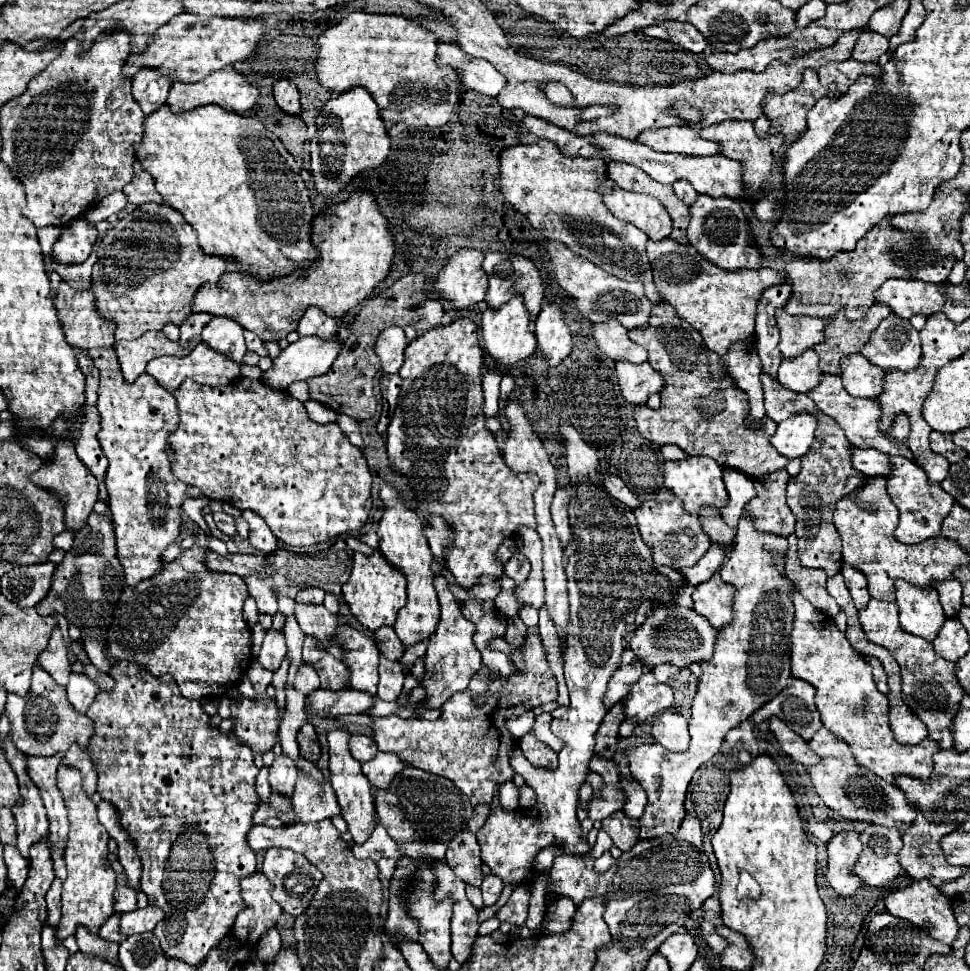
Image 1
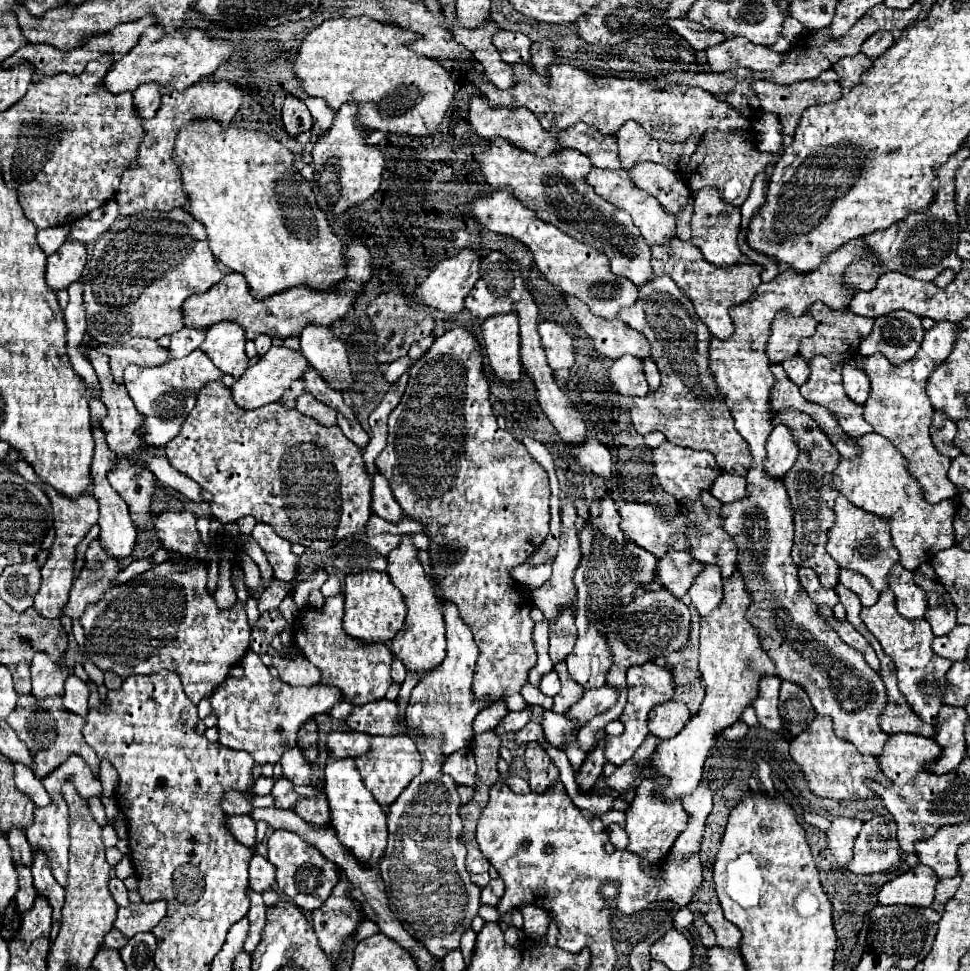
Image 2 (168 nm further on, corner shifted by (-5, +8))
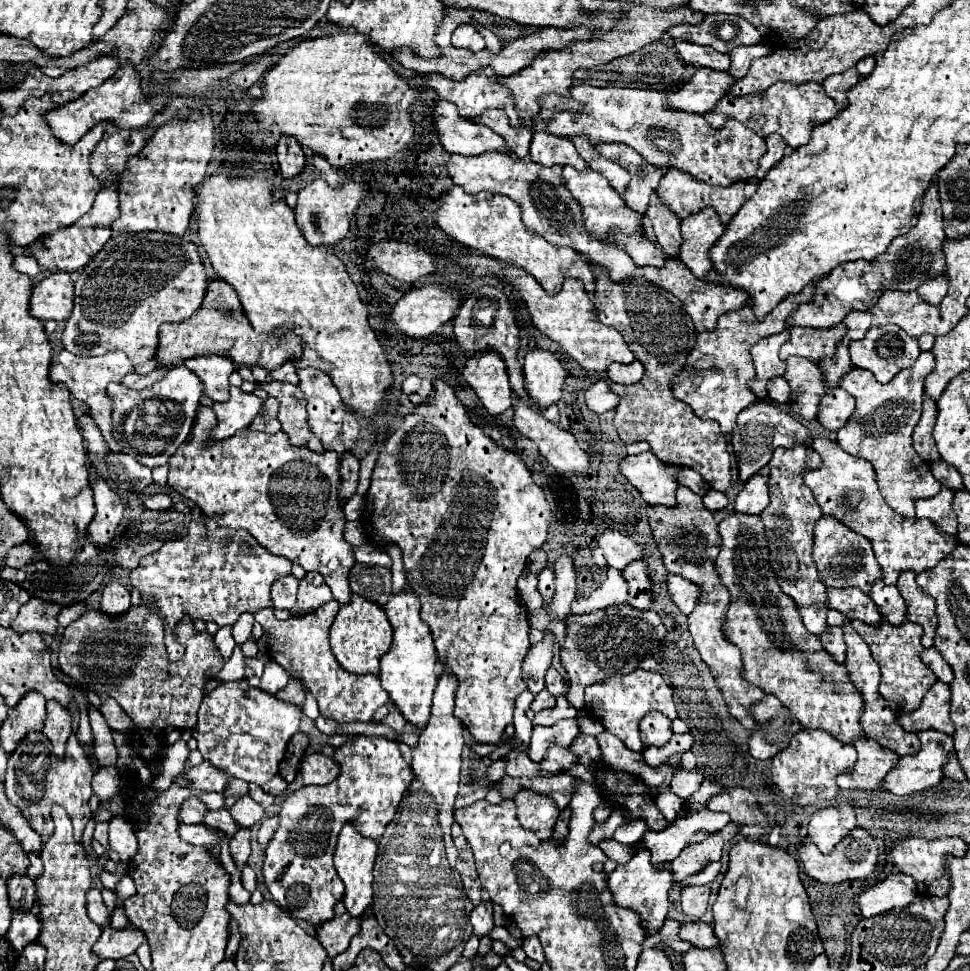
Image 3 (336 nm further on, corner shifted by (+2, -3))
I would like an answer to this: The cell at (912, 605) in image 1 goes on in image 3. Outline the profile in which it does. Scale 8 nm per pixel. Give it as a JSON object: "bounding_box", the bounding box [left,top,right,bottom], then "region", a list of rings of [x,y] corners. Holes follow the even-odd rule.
{"bounding_box":[868,580,906,626],"region":[[[876,580],[872,584],[868,596],[874,600],[878,612],[890,624],[898,626],[898,624],[902,624],[906,620],[906,616],[904,616],[906,604],[904,604],[904,600],[902,600],[902,596],[900,596],[900,592],[898,592],[896,586],[886,586],[882,580]]]}

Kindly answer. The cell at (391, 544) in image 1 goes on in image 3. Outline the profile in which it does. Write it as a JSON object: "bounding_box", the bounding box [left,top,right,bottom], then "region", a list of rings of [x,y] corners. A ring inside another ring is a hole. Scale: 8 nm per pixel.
{"bounding_box":[380,590,442,726],"region":[[[406,590],[404,594],[392,594],[386,604],[386,616],[394,630],[394,640],[390,650],[380,660],[380,682],[388,692],[392,704],[400,710],[412,726],[426,726],[432,706],[432,694],[442,674],[442,664],[438,664],[438,654],[434,648],[434,640],[430,636],[430,628],[420,618],[418,598]]]}

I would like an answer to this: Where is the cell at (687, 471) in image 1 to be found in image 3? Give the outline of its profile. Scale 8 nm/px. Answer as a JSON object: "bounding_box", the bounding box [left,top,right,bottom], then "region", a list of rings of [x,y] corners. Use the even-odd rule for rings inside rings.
{"bounding_box":[620,450,678,506],"region":[[[650,450],[636,456],[626,456],[620,462],[620,474],[642,494],[648,504],[674,506],[674,492],[678,488],[674,478],[676,472],[678,466],[660,462]]]}

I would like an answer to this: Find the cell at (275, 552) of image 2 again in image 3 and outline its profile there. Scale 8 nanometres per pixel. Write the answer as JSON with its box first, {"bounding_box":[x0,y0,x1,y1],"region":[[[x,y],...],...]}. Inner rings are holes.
{"bounding_box":[272,574,298,610],"region":[[[290,574],[284,580],[274,582],[272,586],[272,602],[274,608],[284,608],[290,610],[296,602],[296,592],[298,592],[298,580]]]}

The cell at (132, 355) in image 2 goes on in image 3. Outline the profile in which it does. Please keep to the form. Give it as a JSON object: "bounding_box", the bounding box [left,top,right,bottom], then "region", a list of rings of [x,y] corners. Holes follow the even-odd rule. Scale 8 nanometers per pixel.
{"bounding_box":[48,350,134,412],"region":[[[60,350],[60,352],[56,352],[56,356],[52,356],[48,378],[54,384],[60,384],[60,382],[66,384],[70,394],[74,398],[86,402],[92,408],[92,412],[110,412],[110,400],[106,400],[106,386],[110,382],[120,382],[120,378],[124,378],[130,372],[134,372],[134,366],[130,364],[130,360],[124,352],[110,352],[110,354],[98,356],[98,358],[80,358],[80,356],[74,356],[72,352]]]}

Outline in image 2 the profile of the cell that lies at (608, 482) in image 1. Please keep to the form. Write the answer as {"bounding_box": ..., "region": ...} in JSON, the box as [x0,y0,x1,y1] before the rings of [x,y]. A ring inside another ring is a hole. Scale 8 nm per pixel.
{"bounding_box":[571,437,613,479],"region":[[[587,437],[585,445],[577,445],[571,449],[571,455],[579,461],[579,465],[587,467],[595,475],[603,479],[611,479],[613,475],[613,461],[607,447],[591,437]]]}

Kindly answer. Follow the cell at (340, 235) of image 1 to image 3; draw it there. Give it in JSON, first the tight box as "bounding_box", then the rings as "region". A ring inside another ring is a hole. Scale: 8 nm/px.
{"bounding_box":[156,278,302,370],"region":[[[216,278],[210,280],[206,286],[206,294],[202,306],[190,320],[176,322],[176,324],[162,324],[158,328],[158,348],[156,348],[156,368],[162,366],[178,366],[180,362],[194,358],[194,356],[208,356],[218,354],[226,356],[236,366],[260,366],[266,370],[276,370],[280,364],[294,360],[302,352],[302,344],[298,336],[268,336],[256,334],[250,326],[248,318],[244,316],[242,304],[230,284]]]}

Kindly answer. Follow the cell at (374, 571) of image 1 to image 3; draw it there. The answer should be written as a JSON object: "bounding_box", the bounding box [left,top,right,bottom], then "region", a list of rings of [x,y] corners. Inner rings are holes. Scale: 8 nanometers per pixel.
{"bounding_box":[330,594,392,674],"region":[[[352,594],[350,604],[344,604],[330,628],[330,646],[338,664],[352,674],[378,674],[380,658],[392,644],[392,626],[382,608],[366,598]]]}

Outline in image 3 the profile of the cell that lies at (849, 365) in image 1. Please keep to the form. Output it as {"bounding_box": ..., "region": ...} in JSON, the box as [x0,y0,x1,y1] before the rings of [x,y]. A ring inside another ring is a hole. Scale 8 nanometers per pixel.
{"bounding_box":[818,388,854,430],"region":[[[834,388],[828,390],[818,406],[818,422],[826,428],[826,430],[840,430],[846,420],[850,418],[850,414],[854,412],[854,398],[842,390],[842,388]]]}

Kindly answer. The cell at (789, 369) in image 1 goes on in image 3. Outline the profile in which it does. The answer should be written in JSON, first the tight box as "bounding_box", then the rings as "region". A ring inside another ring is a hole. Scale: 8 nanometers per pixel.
{"bounding_box":[766,376,790,404],"region":[[[778,376],[774,380],[768,380],[766,390],[768,390],[768,398],[776,404],[784,404],[790,396],[790,386],[786,384],[786,380],[782,376]]]}

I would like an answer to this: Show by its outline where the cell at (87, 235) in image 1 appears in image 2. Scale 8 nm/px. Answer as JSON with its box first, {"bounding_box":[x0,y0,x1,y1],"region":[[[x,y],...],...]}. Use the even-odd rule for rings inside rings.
{"bounding_box":[47,241,87,291],"region":[[[65,241],[47,257],[47,285],[55,291],[67,289],[77,281],[87,263],[87,247],[83,241]]]}

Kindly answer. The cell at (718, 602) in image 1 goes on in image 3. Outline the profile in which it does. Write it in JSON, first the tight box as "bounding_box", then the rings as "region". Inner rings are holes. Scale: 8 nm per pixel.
{"bounding_box":[666,574,698,614],"region":[[[674,574],[666,576],[666,584],[668,584],[668,594],[670,594],[672,602],[684,614],[690,614],[698,602],[698,586],[690,584],[690,580],[674,576]]]}

